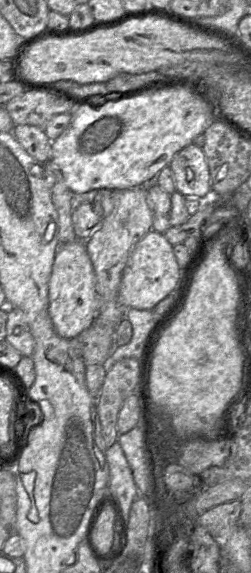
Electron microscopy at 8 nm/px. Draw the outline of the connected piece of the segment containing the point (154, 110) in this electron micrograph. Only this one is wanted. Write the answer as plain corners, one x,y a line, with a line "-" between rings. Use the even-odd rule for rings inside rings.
181,83
154,88
141,95
107,102
100,107
76,106
66,130
51,146
51,161
61,170
64,181
74,194
92,190
109,189
122,191
142,187
165,167
174,156
216,122
215,106
195,86

